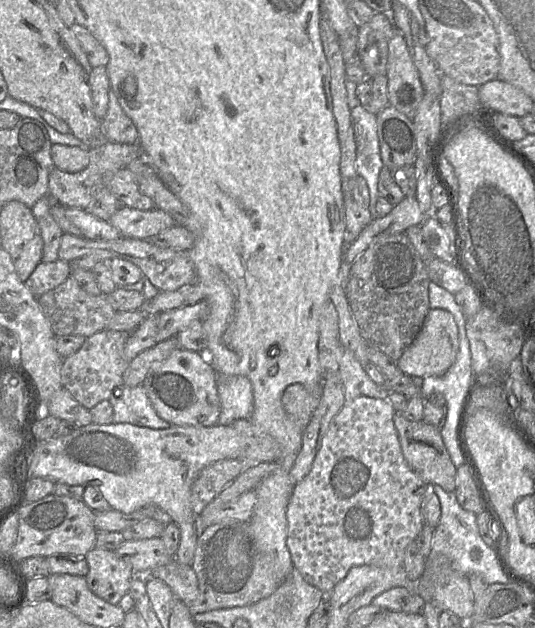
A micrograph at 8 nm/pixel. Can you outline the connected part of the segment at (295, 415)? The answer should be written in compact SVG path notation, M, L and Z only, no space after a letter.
M302 384L289 385L281 401L285 412L303 429L309 424L320 403Z

